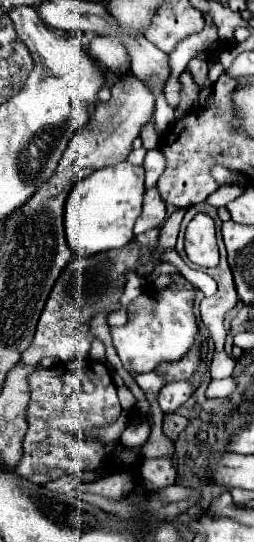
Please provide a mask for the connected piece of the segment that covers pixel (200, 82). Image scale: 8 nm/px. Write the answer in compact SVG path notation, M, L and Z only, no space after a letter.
M193 58L193 60L189 62L187 70L193 74L193 80L195 80L195 84L199 86L199 90L203 90L203 88L211 86L211 82L209 82L209 70L207 70L207 64L203 64L203 62L199 62L199 60L195 60L195 58Z

